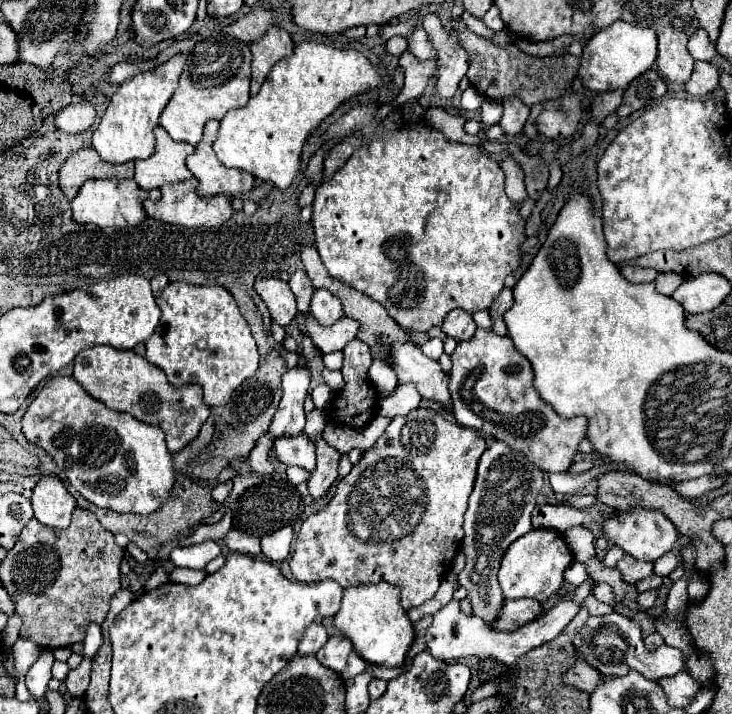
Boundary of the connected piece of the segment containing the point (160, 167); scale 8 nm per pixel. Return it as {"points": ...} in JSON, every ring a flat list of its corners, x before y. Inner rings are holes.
{"points":[[156,127,154,135,156,151,150,159,136,161,134,181,142,189,150,191,162,187,164,183,178,183,192,177,192,173,186,169,186,157,194,153,194,147,190,143,172,141,162,127]]}

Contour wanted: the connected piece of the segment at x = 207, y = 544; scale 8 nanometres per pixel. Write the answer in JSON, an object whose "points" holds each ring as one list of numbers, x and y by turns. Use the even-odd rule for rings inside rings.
{"points":[[204,541,198,545,188,547,176,547,170,553,170,561,176,567,188,567,188,569,204,569,214,557,221,554,221,548,214,541]]}

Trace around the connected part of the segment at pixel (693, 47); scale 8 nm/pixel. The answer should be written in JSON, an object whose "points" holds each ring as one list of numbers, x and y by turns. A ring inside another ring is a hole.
{"points":[[696,29,696,33,688,41,688,51,698,61,710,61,716,55,714,45,708,41,708,33,704,29]]}

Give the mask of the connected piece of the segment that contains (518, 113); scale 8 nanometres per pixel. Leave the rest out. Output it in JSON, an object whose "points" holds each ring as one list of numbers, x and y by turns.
{"points":[[516,95,508,97,504,101,504,115,500,119,500,127,504,129,506,135,516,135,524,129,528,115,530,115,530,107,524,105,522,99,518,99]]}

